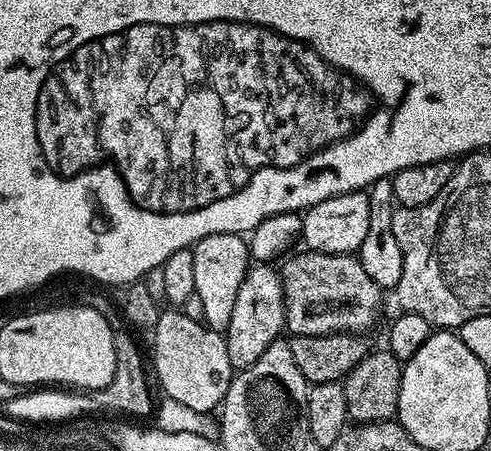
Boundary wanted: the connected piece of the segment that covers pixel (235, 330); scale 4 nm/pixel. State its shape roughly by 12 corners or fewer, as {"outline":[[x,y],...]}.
{"outline":[[271,263],[248,268],[225,334],[235,371],[280,340],[283,279]]}

